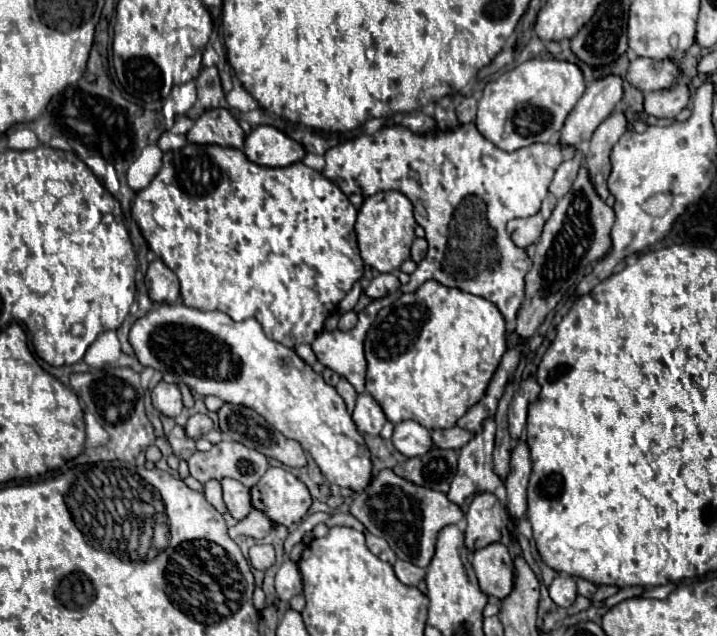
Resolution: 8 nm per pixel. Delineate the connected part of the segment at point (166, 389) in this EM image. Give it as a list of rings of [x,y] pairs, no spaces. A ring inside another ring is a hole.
[[[159,381],[157,387],[151,391],[151,399],[153,399],[153,407],[167,417],[177,417],[183,411],[181,389],[175,383]]]

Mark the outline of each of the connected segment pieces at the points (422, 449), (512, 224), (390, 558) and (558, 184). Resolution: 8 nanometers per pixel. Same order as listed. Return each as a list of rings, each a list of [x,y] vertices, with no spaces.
[[[401,421],[395,425],[393,445],[405,457],[421,457],[431,449],[433,441],[429,431],[417,421]]]
[[[541,213],[527,217],[527,219],[513,219],[507,223],[507,233],[513,239],[513,243],[521,249],[527,249],[529,245],[537,243],[541,231],[545,225],[545,217]]]
[[[365,533],[365,537],[367,537],[367,547],[369,547],[371,553],[375,553],[379,559],[383,559],[387,563],[395,563],[397,557],[383,537],[377,537],[377,535],[371,535],[371,533]]]
[[[577,149],[575,155],[573,155],[573,159],[569,159],[569,161],[565,161],[565,163],[559,165],[559,169],[557,169],[557,173],[555,173],[555,177],[553,177],[551,185],[549,185],[549,191],[557,199],[561,199],[571,189],[573,179],[577,177],[577,171],[579,171],[581,163],[583,163],[583,153],[581,153],[581,149]]]

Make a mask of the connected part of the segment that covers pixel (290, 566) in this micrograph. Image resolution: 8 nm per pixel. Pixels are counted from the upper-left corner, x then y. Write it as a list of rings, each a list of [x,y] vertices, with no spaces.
[[[285,559],[277,571],[275,577],[275,589],[279,601],[289,601],[291,597],[299,595],[303,591],[301,585],[301,573],[297,569],[297,563],[293,559]]]

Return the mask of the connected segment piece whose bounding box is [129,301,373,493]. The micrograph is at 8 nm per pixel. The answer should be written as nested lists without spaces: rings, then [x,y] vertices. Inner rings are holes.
[[[181,301],[175,305],[163,303],[159,305],[159,309],[151,309],[143,319],[133,325],[129,333],[129,343],[133,345],[141,365],[153,367],[161,373],[169,369],[187,387],[195,389],[201,395],[215,395],[227,403],[255,409],[277,431],[281,431],[289,439],[295,439],[303,447],[303,451],[313,457],[329,483],[347,487],[355,493],[361,493],[371,483],[371,451],[363,435],[357,431],[357,425],[353,423],[343,397],[337,393],[335,387],[327,385],[323,377],[315,373],[313,367],[307,365],[293,349],[269,339],[255,319],[245,319],[237,323],[221,311],[199,311],[193,307],[185,307]]]

